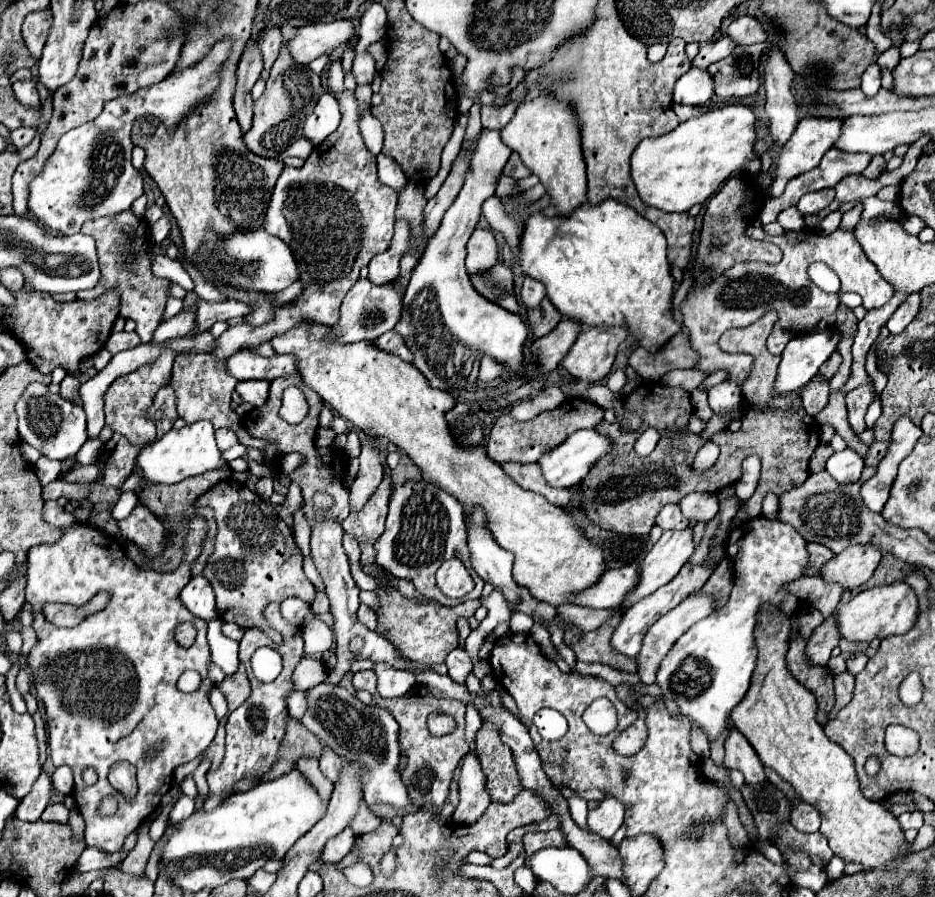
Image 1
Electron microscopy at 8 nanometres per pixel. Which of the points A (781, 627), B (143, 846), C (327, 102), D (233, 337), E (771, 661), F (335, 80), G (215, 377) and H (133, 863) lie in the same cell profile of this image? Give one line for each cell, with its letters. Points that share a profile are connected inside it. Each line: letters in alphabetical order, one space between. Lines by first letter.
A E
B H
C
D
F
G

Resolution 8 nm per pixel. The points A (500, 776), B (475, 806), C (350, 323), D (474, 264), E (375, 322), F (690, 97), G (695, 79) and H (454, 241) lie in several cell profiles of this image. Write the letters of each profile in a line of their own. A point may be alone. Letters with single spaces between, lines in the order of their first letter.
A
B
C E
D
F G
H

